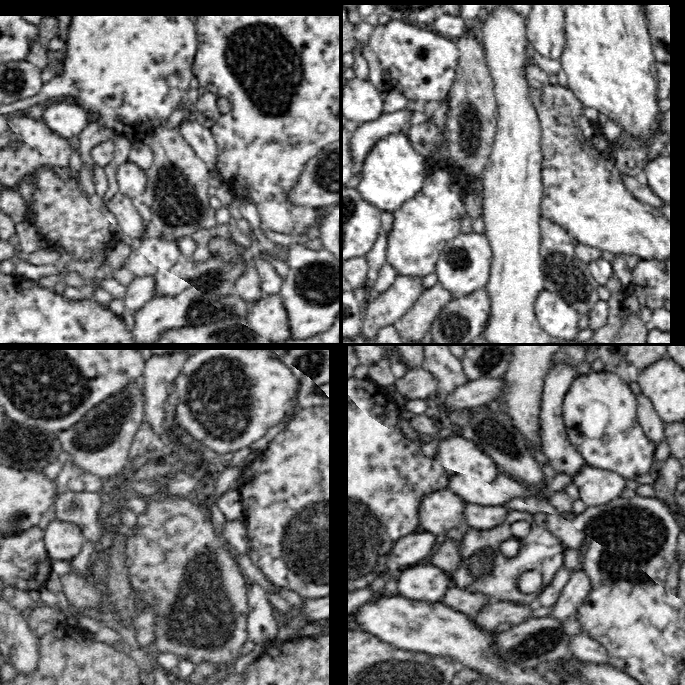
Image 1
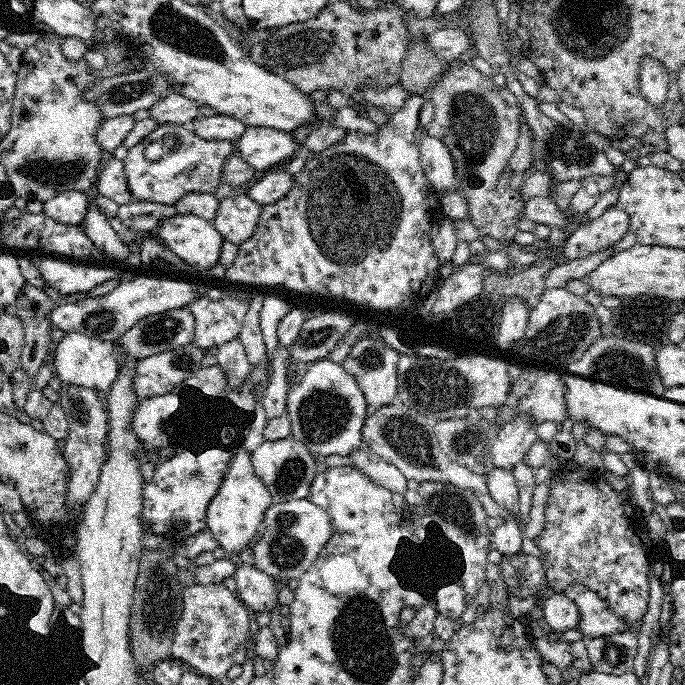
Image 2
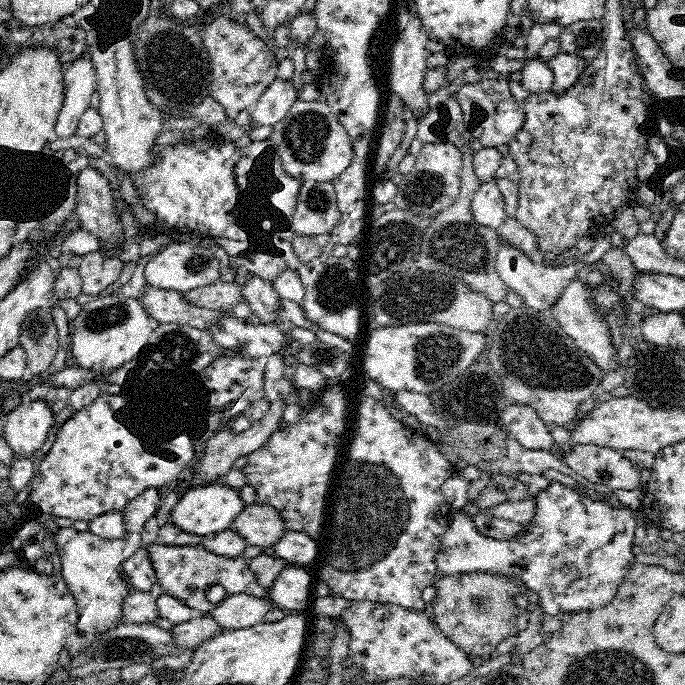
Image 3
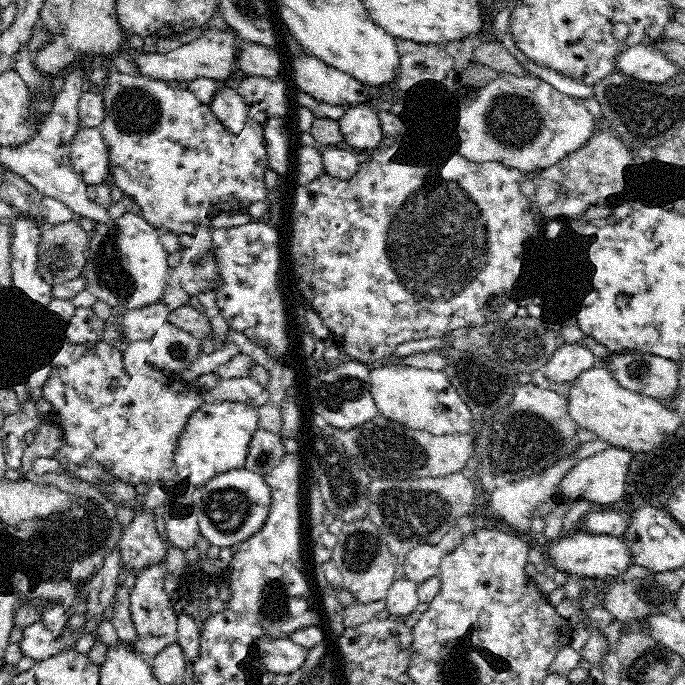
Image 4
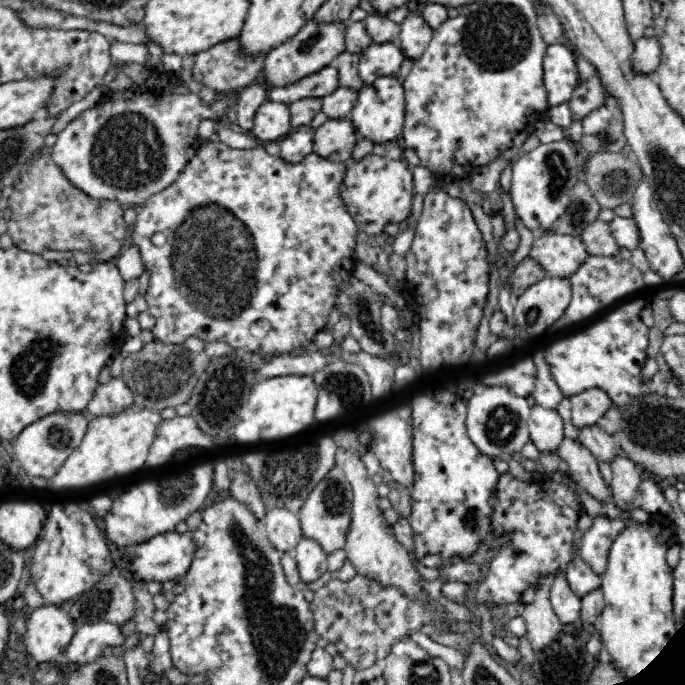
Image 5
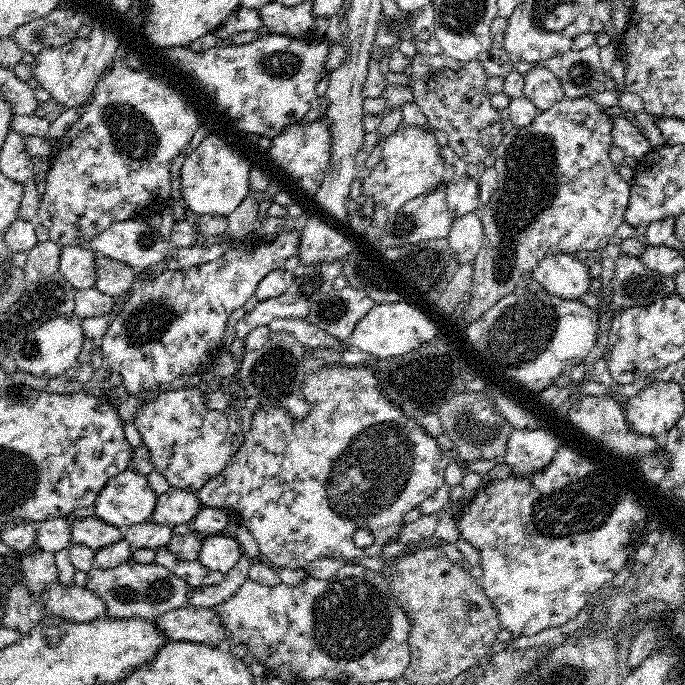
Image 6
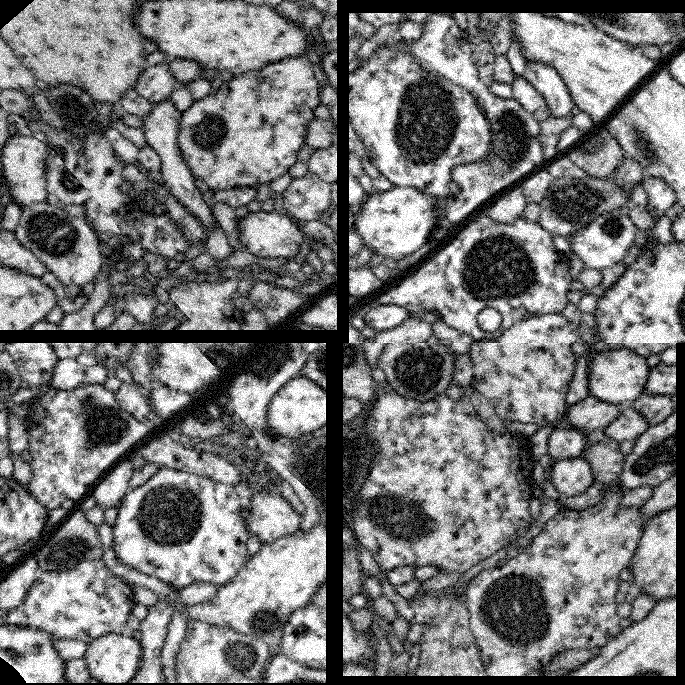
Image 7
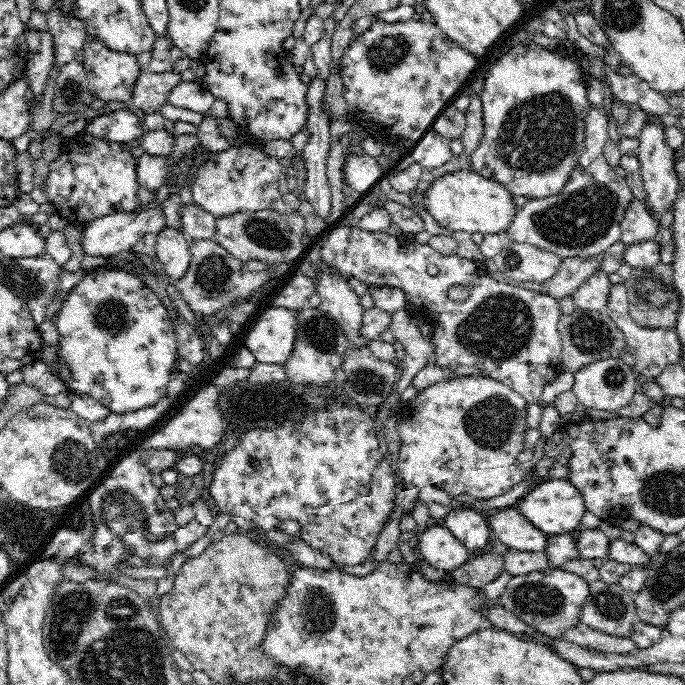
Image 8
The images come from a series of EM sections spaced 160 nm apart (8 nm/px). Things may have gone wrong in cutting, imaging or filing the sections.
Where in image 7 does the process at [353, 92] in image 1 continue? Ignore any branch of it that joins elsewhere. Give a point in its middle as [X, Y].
[332, 164]

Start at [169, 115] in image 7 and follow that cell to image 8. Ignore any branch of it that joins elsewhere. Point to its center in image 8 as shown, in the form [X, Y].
[318, 191]

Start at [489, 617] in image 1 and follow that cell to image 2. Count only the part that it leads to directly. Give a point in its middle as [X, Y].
[172, 108]

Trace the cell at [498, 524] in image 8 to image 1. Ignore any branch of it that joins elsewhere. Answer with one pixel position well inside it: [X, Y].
[442, 512]

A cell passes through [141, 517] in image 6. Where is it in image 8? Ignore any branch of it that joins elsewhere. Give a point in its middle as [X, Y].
[555, 505]

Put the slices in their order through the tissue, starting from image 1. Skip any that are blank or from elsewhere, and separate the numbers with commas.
1, 2, 3, 4, 5, 6, 7, 8

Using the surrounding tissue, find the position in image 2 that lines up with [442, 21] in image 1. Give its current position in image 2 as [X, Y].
[175, 668]

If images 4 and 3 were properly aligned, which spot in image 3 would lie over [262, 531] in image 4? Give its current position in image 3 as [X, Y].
[342, 130]

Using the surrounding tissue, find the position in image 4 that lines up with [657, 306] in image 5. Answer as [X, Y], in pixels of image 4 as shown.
[26, 435]

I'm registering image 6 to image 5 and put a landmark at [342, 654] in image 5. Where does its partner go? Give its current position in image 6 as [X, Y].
[503, 95]

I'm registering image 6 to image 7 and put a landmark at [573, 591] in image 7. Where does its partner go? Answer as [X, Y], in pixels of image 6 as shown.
[286, 637]

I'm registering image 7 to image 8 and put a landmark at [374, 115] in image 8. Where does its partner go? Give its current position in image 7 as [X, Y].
[248, 178]

